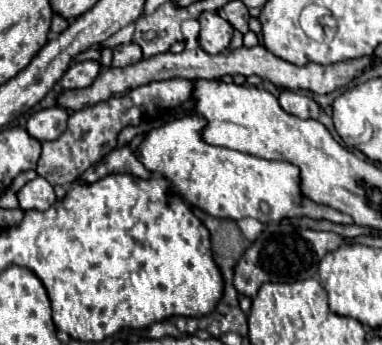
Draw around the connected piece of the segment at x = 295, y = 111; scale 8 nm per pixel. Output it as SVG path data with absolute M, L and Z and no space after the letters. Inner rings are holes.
M282 90L280 96L278 96L278 100L280 100L280 106L288 114L292 114L296 118L302 118L302 120L318 118L320 106L312 98L304 96L304 94L298 94L298 92L292 92L292 90Z

